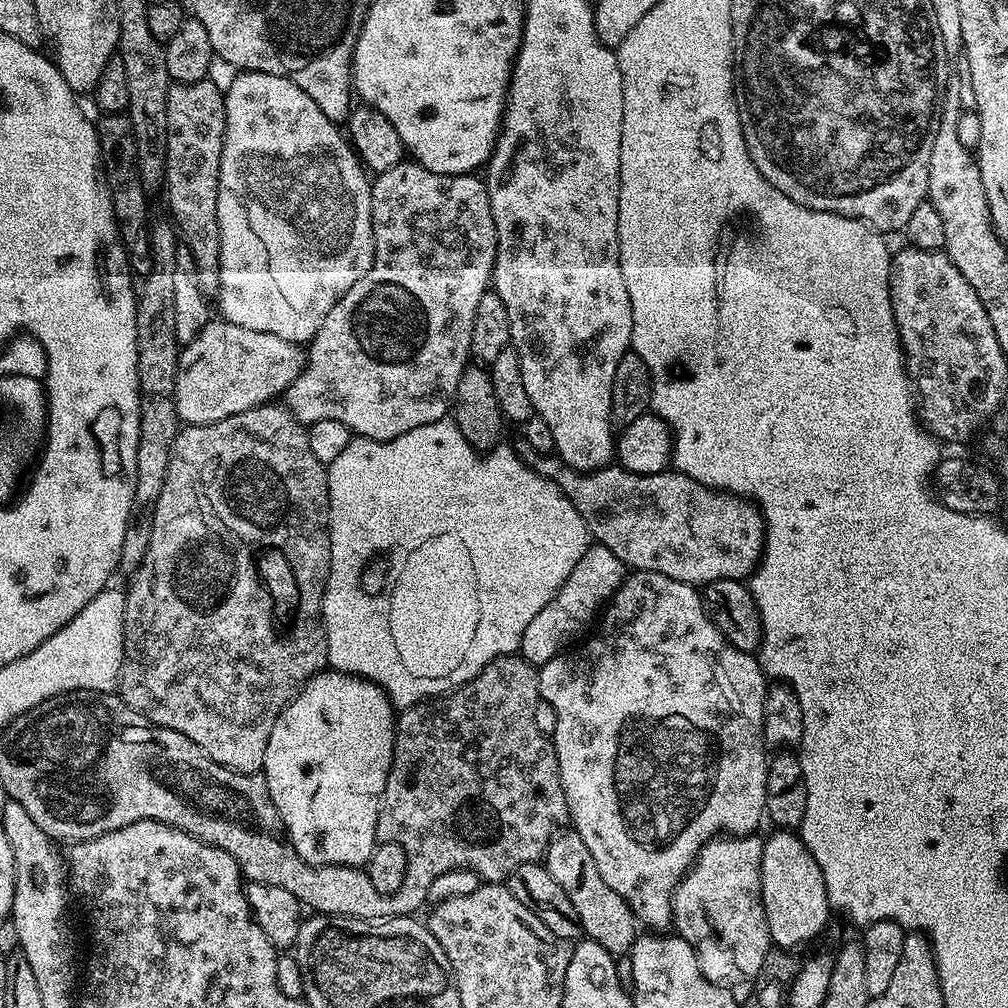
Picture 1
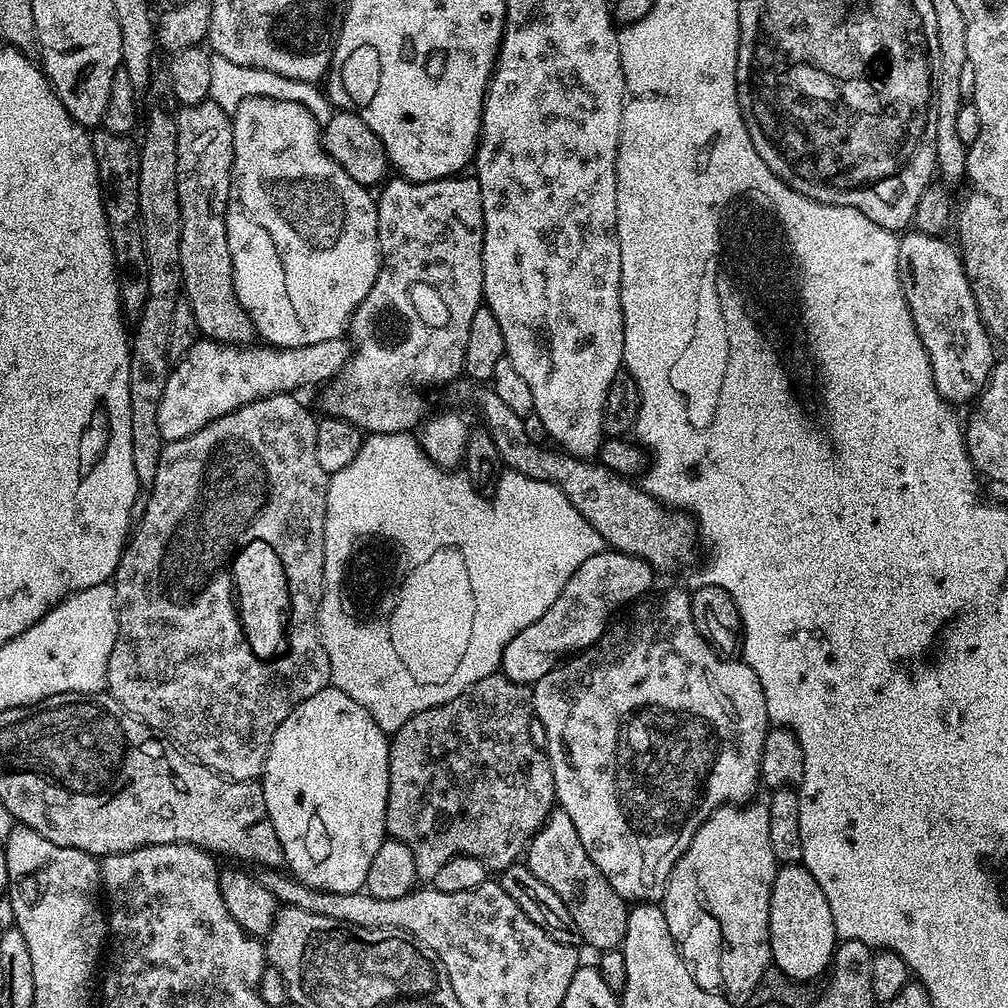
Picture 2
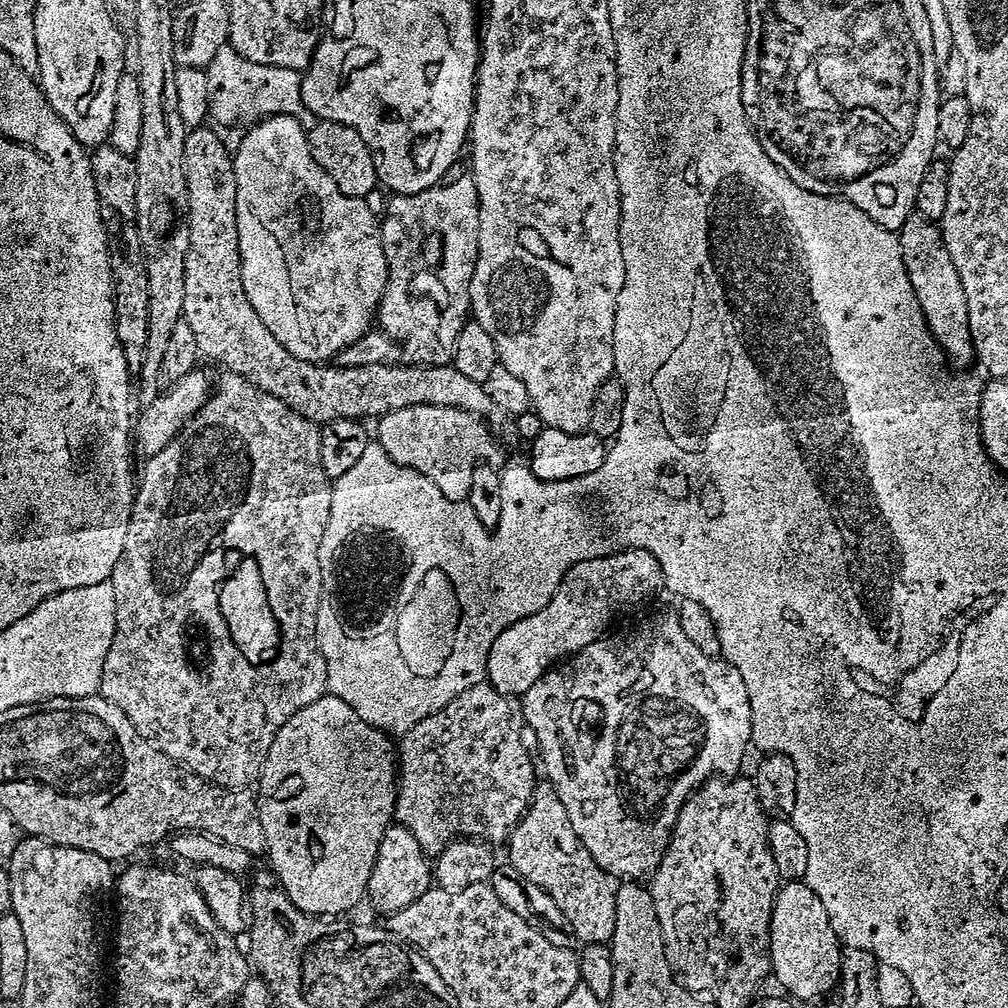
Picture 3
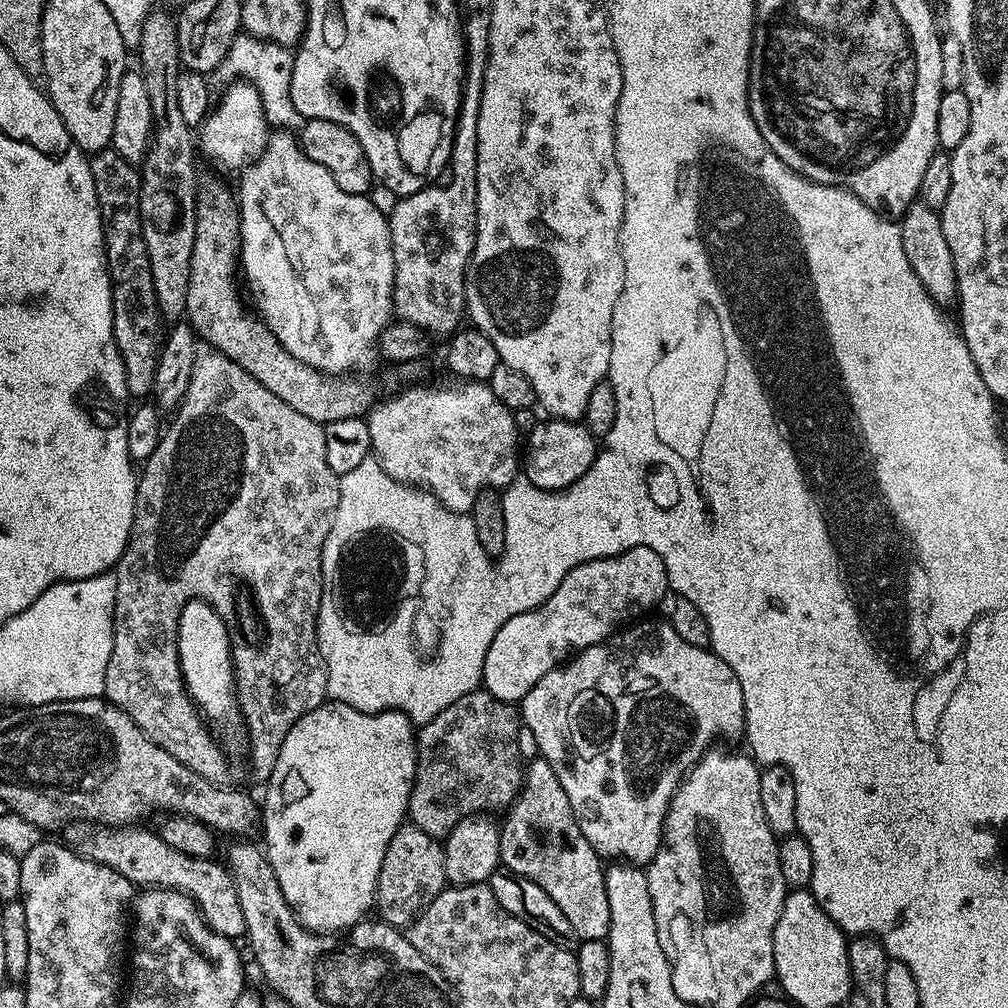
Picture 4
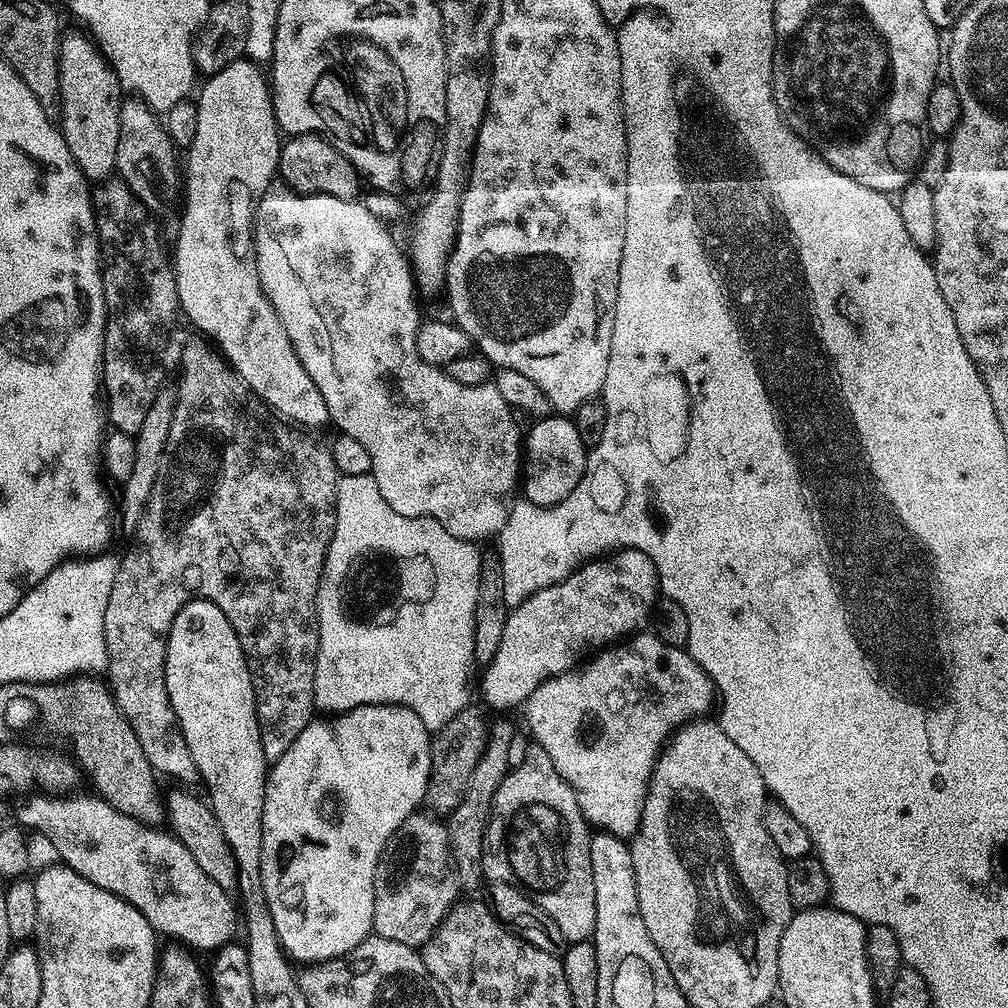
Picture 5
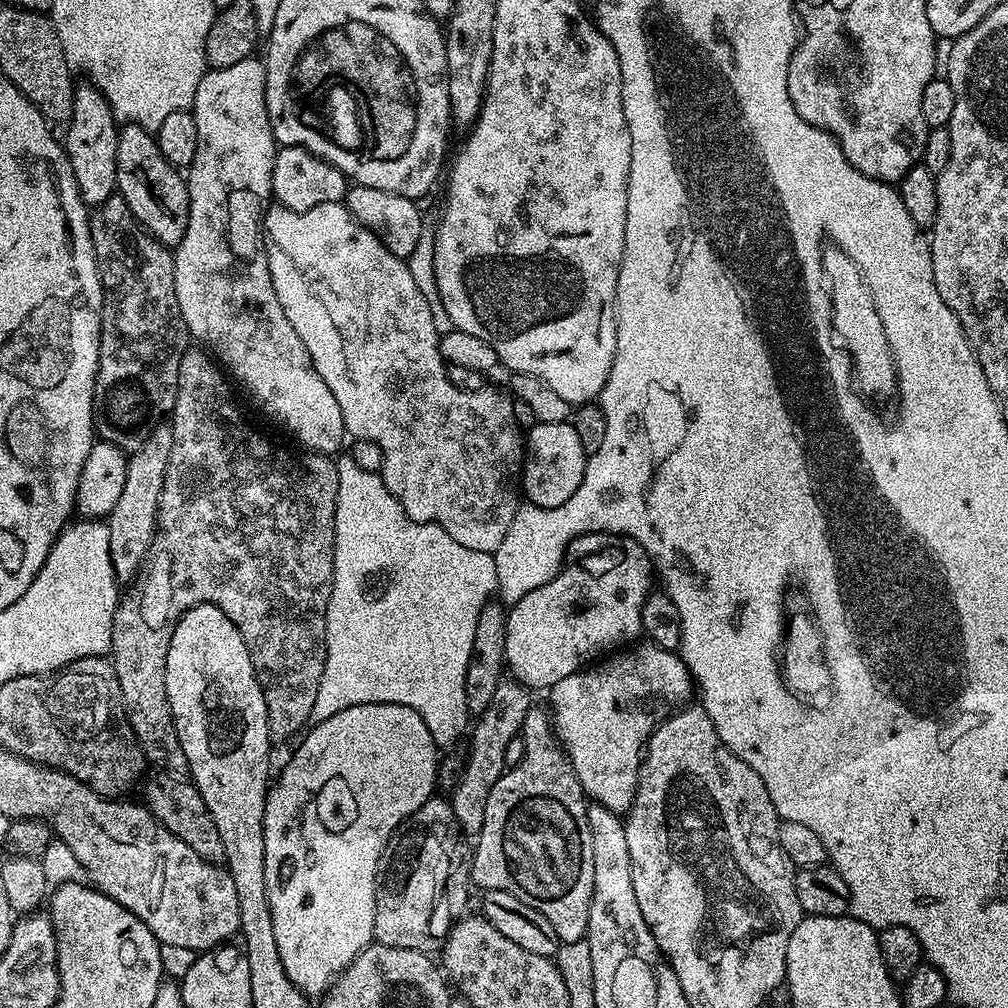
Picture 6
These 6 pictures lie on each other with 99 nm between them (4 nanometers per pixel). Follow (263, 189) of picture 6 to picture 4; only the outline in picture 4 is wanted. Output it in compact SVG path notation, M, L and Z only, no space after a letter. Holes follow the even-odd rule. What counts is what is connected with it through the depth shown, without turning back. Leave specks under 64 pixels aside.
M242 82L229 87L224 97L204 117L198 128L198 148L208 160L213 160L220 168L243 170L257 160L268 145L270 127L264 115L262 100L257 89L250 83Z

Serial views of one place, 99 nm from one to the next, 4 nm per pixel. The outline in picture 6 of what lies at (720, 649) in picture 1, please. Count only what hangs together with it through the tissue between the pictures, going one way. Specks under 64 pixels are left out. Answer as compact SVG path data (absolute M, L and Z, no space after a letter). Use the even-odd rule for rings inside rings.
M651 642L643 643L617 650L607 658L581 668L579 672L562 678L562 682L550 690L552 727L556 729L556 739L572 764L581 790L589 801L606 806L606 810L617 814L627 813L632 807L642 753L647 749L648 739L656 725L685 707L691 701L688 699L694 696L694 681L684 659L673 649L659 648Z

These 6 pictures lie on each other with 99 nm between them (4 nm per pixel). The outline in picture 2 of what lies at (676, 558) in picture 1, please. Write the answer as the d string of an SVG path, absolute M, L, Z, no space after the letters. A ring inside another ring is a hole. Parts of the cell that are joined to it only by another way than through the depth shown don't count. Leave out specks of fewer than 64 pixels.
M460 378L455 381L455 388L456 396L462 403L480 407L483 427L487 428L490 438L494 438L494 446L498 446L501 465L526 478L545 480L558 486L566 498L570 498L578 514L594 526L609 549L642 558L654 570L691 562L698 545L698 532L687 512L661 502L639 483L636 485L631 479L611 472L599 462L589 462L569 452L555 447L546 448L543 443L531 441L523 426L524 417L514 414L510 406L505 406L491 386Z

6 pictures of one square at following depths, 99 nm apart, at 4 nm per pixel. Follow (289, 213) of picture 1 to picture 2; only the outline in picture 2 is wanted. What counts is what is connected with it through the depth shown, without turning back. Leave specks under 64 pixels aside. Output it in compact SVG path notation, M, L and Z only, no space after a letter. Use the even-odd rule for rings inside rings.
M248 97L231 113L233 126L233 168L228 213L226 214L226 238L230 242L230 258L234 270L234 290L238 300L252 319L259 339L278 348L301 348L314 342L339 340L349 331L356 308L370 294L370 286L380 273L380 239L378 238L378 214L376 200L365 185L354 182L346 170L325 150L322 128L316 124L310 110L298 102L279 101L276 98Z

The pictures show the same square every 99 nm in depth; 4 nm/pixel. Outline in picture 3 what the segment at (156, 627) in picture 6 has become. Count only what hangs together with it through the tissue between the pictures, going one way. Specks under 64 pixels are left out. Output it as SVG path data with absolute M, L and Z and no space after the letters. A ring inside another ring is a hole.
M239 378L227 379L228 380L222 381L217 388L215 385L214 391L209 395L206 403L200 407L198 414L194 414L191 419L186 422L186 426L182 426L182 430L175 438L166 446L162 446L162 450L158 450L158 454L149 456L143 461L144 473L142 473L141 476L139 473L138 483L134 488L132 513L130 514L130 522L126 526L126 542L122 542L122 558L118 558L118 562L114 566L114 570L110 577L112 585L114 586L114 602L116 603L116 629L114 630L114 638L110 642L110 650L106 650L106 662L102 662L102 678L100 679L99 695L105 696L110 702L114 702L114 706L118 706L118 710L122 710L127 714L130 718L130 722L134 722L134 726L143 736L148 737L149 740L163 748L164 753L167 754L168 757L183 764L188 771L195 772L196 775L201 776L203 780L210 780L212 783L220 785L221 788L244 790L249 786L255 785L257 781L259 781L264 771L266 758L270 754L270 746L274 742L278 730L282 730L282 726L286 726L286 722L295 712L302 710L306 706L310 706L310 702L314 702L319 696L323 696L328 692L326 658L322 658L322 654L319 650L313 650L314 644L310 637L316 631L316 615L320 609L322 570L320 569L320 563L318 562L318 550L320 549L320 543L322 542L322 534L326 530L326 522L330 522L330 498L332 497L333 481L328 478L326 471L322 468L321 443L319 441L320 428L313 420L302 418L302 414L298 414L290 406L286 406L286 402L282 402L278 398L274 398L265 392L256 392L247 400L246 397L240 396L240 392L249 391L250 385L248 381ZM242 566L244 566L244 574L256 574L256 572L258 572L258 578L260 578L260 584L262 584L262 590L264 590L264 598L266 598L266 606L268 606L268 610L270 610L270 616L272 616L272 620L274 620L274 630L276 630L276 640L274 640L274 644L272 644L268 650L264 650L262 654L256 654L256 656L260 656L258 660L252 660L252 658L246 656L246 652L240 648L240 642L236 640L234 632L228 630L228 628L226 628L226 622L222 620L222 618L226 616L224 604L222 604L224 588L226 588L226 584L230 582L230 578L232 578ZM192 619L200 620L201 626L204 627L205 634L208 635L208 665L205 666L204 672L200 668L192 668L192 660L188 657L188 623L190 623Z

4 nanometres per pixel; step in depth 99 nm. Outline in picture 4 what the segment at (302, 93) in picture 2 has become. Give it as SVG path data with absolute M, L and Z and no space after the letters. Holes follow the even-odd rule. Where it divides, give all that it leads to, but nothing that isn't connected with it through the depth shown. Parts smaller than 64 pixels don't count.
M240 33L227 51L226 58L216 68L214 78L224 84L243 80L259 92L264 115L269 127L279 131L298 132L304 125L304 116L298 114L290 97L290 78L292 77L293 55L285 45L273 45L254 39L247 33Z

